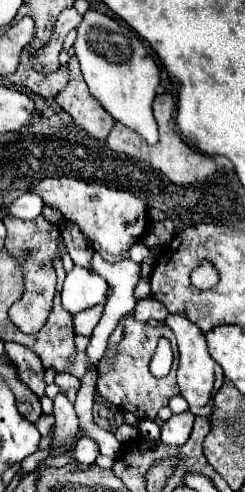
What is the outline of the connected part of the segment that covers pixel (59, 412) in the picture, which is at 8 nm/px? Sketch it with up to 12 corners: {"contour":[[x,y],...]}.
{"contour":[[63,391],[53,399],[55,455],[75,439],[77,415]]}

